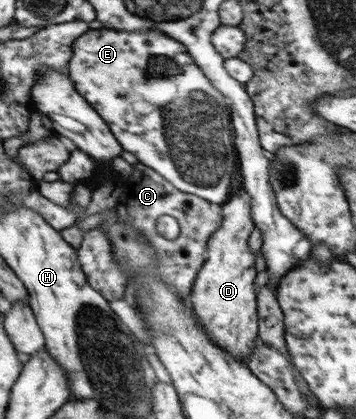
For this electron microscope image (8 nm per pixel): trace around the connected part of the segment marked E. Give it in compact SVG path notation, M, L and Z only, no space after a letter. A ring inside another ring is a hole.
M103 27L87 30L81 38L74 42L73 50L74 57L71 58L68 66L70 79L75 83L77 90L86 98L87 103L90 103L91 108L107 122L110 130L114 132L128 155L133 154L143 165L154 169L161 177L164 177L181 191L198 195L214 204L222 205L229 199L231 175L235 175L239 168L238 155L233 142L234 134L231 129L231 115L229 115L231 113L231 103L229 99L211 85L210 79L207 79L207 76L196 66L182 43L159 31L127 33L127 31L113 31L113 29Z

